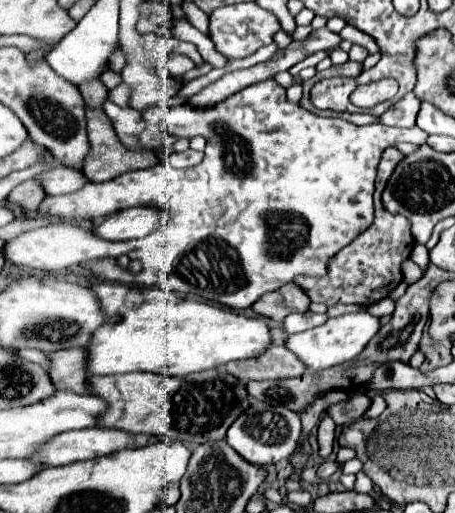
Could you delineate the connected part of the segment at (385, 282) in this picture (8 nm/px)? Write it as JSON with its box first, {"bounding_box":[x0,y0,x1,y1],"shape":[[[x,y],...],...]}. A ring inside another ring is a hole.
{"bounding_box":[294,147,414,307],"shape":[[[388,147],[382,153],[382,159],[378,163],[378,175],[376,175],[376,193],[374,193],[374,209],[376,209],[376,223],[372,223],[366,231],[362,231],[352,243],[342,247],[330,261],[328,261],[328,273],[322,277],[306,277],[298,275],[294,279],[296,285],[310,297],[314,303],[326,303],[328,307],[336,303],[354,303],[354,305],[374,305],[388,297],[396,285],[402,281],[400,265],[410,257],[414,249],[414,237],[410,233],[410,221],[402,215],[392,215],[380,205],[380,195],[384,191],[384,185],[388,177],[392,175],[392,169],[398,165],[400,157],[404,157],[398,149]]]}

